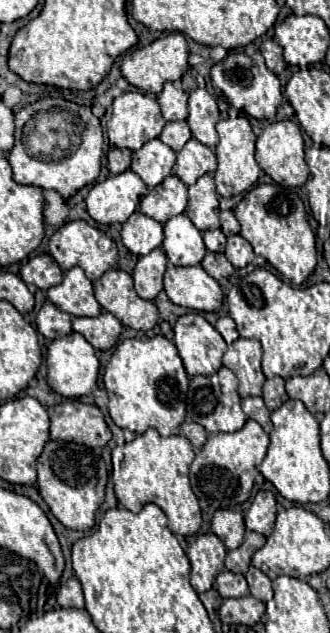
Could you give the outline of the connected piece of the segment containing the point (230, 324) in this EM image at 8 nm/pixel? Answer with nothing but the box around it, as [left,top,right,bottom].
[215,316,239,344]

